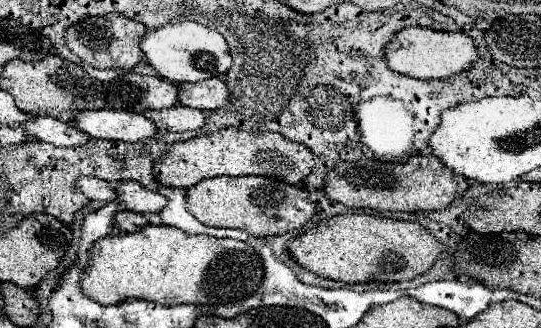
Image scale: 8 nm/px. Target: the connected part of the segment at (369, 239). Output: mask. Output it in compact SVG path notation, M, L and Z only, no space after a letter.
M344 214L330 216L316 224L316 228L290 240L286 246L290 256L306 270L324 274L324 278L342 280L346 284L356 282L400 282L410 280L436 262L442 252L442 244L416 222L402 222L392 218L374 218L368 214Z

